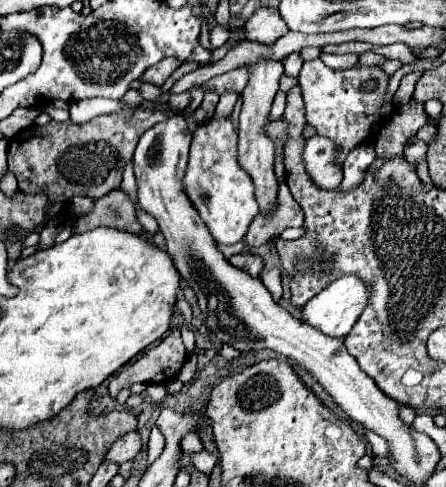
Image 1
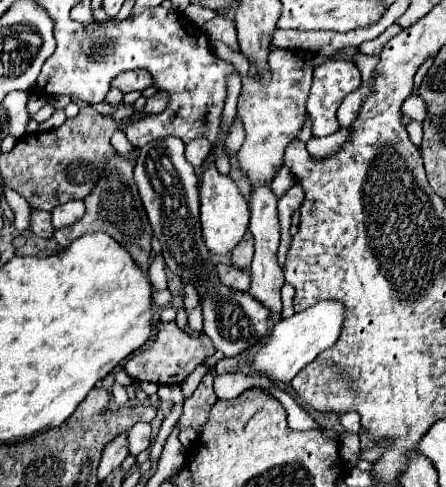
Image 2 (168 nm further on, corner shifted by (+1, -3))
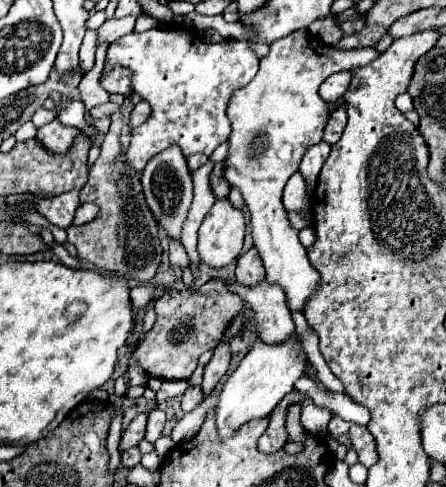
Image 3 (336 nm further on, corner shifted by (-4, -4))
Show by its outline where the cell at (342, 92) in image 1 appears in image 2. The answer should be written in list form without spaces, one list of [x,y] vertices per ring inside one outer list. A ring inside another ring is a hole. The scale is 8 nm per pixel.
[[[327,60],[313,70],[313,84],[307,96],[307,114],[313,118],[313,136],[329,136],[339,130],[337,108],[347,94],[355,92],[361,86],[361,74],[357,66],[349,60]]]

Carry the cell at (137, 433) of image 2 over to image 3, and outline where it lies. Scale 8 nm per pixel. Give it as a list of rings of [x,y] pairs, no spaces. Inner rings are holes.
[[[152,409],[148,415],[148,429],[146,429],[146,439],[154,443],[162,435],[162,427],[166,423],[166,413],[162,409]]]

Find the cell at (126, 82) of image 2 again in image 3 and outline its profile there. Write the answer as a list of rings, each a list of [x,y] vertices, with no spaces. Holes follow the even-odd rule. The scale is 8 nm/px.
[[[114,67],[108,75],[100,77],[100,85],[108,93],[120,93],[120,95],[130,95],[132,93],[132,83],[130,83],[130,69],[126,67]]]

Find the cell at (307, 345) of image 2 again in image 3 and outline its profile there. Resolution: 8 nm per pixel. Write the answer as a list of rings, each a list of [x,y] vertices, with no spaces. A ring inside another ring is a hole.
[[[298,337],[284,341],[280,345],[266,345],[258,341],[240,361],[238,369],[226,379],[220,391],[218,405],[214,409],[218,437],[226,439],[234,435],[234,431],[240,429],[244,423],[268,417],[268,413],[278,405],[278,401],[294,389],[292,385],[302,375],[304,367],[306,367],[306,353]]]

